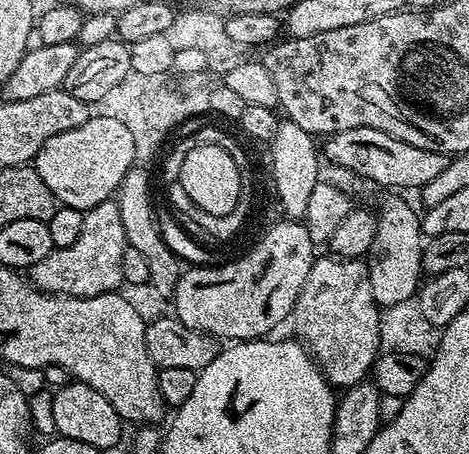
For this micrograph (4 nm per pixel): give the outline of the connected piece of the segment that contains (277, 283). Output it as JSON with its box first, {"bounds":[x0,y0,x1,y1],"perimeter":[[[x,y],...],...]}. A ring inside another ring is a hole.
{"bounds":[173,220,317,340],"perimeter":[[[282,220],[283,222],[275,222],[263,235],[259,238],[259,243],[248,252],[244,258],[239,258],[236,262],[227,262],[224,266],[195,266],[192,270],[184,269],[177,280],[177,288],[173,295],[173,314],[178,318],[181,324],[185,324],[185,328],[193,328],[199,330],[203,334],[209,334],[216,340],[224,340],[223,338],[231,338],[227,340],[250,340],[253,338],[267,338],[270,330],[275,330],[283,321],[292,317],[295,305],[297,304],[297,296],[301,296],[301,288],[305,288],[305,280],[309,280],[309,268],[313,268],[317,257],[317,244],[309,236],[306,225],[299,220]]]}

